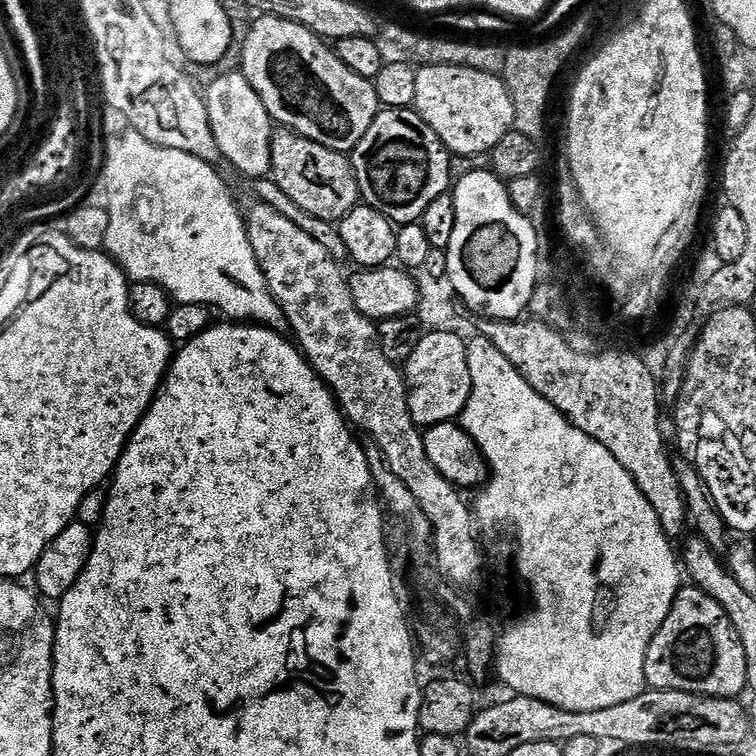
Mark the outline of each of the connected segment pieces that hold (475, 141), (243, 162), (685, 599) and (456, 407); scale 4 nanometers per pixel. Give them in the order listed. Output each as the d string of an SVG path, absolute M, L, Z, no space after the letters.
M430 66L417 69L413 107L438 134L451 155L476 156L491 153L513 131L514 104L503 77L466 67Z
M236 70L218 77L209 86L208 92L206 88L203 98L210 114L210 130L214 130L214 142L221 157L225 161L229 160L244 176L267 177L272 171L271 140L274 121L243 71Z
M684 586L681 587L680 593L674 598L674 602L672 603L672 609L670 610L670 614L666 614L666 622L662 622L662 626L658 631L654 634L654 638L650 642L650 646L648 647L648 653L645 658L645 678L647 680L647 687L649 689L655 690L657 692L689 692L690 694L694 694L695 696L723 696L725 698L736 698L739 697L739 692L742 693L748 687L748 663L746 662L746 650L742 646L742 642L738 638L738 630L734 626L734 622L730 622L730 618L726 614L726 610L722 610L722 606L718 606L718 602L714 602L714 598L710 598L705 594L701 588L697 588L695 586Z
M425 332L419 338L406 361L410 414L421 426L455 421L463 413L472 389L467 343L454 333Z

